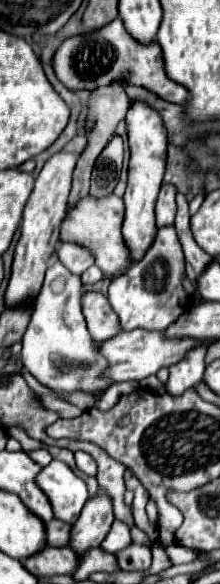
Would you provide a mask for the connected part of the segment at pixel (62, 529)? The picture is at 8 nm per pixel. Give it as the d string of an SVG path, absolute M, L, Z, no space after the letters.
M53 518L45 524L45 540L49 546L67 546L69 544L69 528L71 524L65 524L63 520Z

